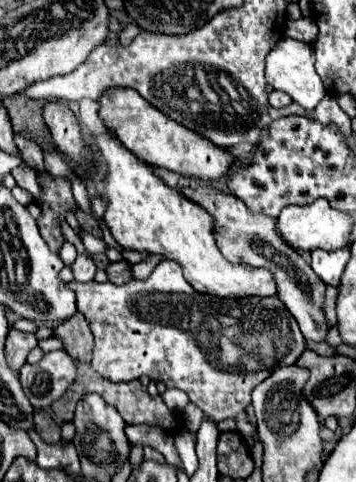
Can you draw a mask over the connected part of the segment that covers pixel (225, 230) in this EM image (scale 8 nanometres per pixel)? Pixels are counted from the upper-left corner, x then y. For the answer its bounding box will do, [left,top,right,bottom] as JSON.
[182,188,328,342]

